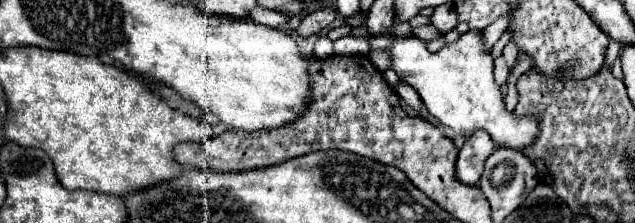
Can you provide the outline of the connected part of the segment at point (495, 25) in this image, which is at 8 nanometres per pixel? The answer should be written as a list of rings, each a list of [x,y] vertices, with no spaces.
[[[502,16],[490,24],[483,31],[483,41],[487,42],[487,46],[491,48],[499,40],[503,32],[508,27],[509,16]]]

